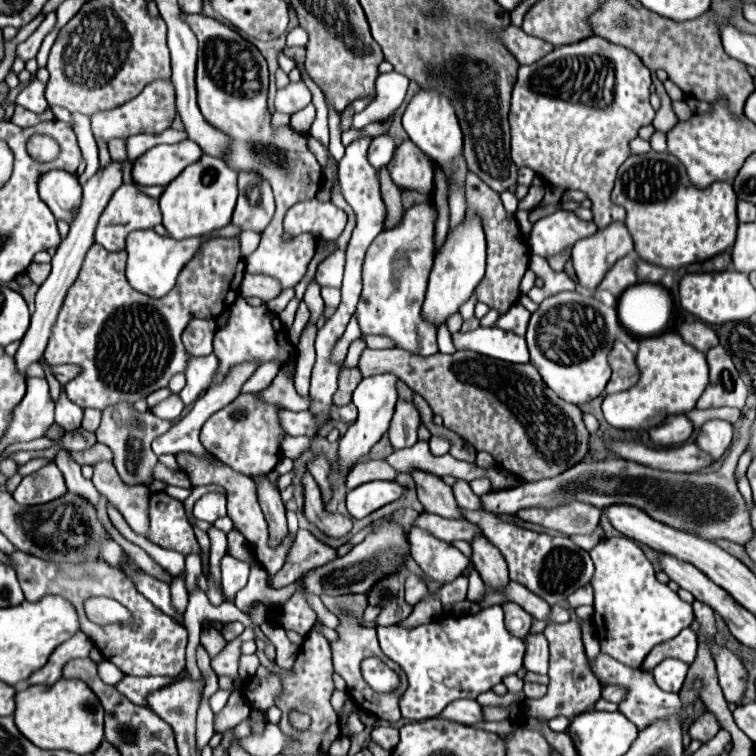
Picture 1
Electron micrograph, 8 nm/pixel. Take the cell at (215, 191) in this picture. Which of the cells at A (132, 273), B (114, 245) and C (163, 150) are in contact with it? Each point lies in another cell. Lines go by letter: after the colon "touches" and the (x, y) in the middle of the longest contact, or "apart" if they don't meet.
A: touches (187, 238)
B: touches (159, 210)
C: touches (182, 171)

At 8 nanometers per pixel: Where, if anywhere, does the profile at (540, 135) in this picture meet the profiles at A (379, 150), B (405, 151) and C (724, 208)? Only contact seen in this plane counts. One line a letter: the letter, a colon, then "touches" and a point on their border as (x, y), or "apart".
A: apart
B: apart
C: touches (613, 188)

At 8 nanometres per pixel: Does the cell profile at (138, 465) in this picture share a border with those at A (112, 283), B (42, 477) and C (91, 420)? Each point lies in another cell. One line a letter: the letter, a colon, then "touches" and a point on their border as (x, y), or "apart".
A: touches (117, 402)
B: apart
C: touches (100, 421)

